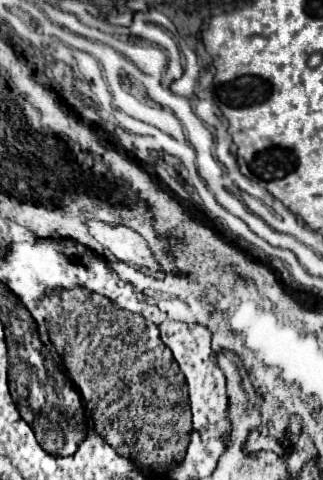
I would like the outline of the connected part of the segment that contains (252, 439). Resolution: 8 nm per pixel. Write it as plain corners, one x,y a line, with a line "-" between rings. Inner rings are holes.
254,431
254,433
250,433
248,441
244,443
244,453
246,455
254,455
260,449
268,449
268,451
274,451
278,455
286,453
286,449
280,447
272,437
262,437
262,435
258,435
258,431

